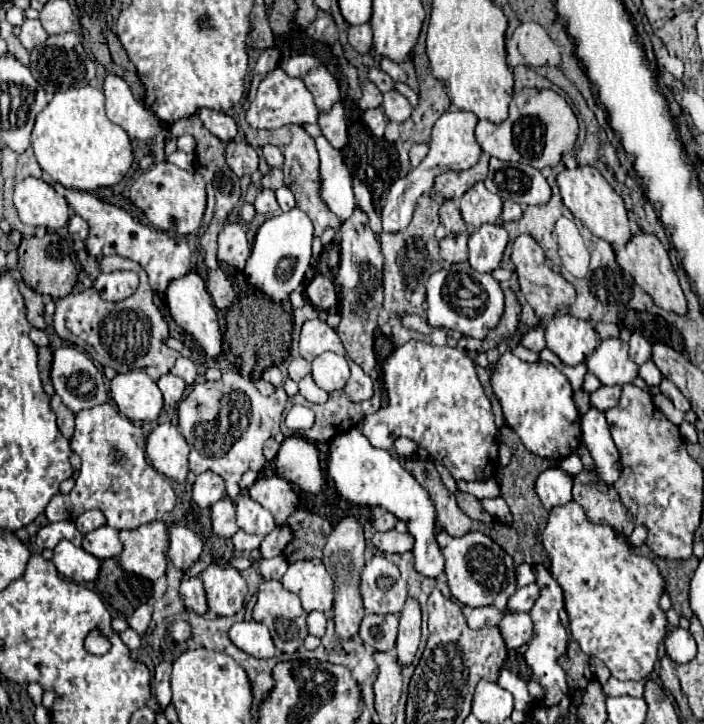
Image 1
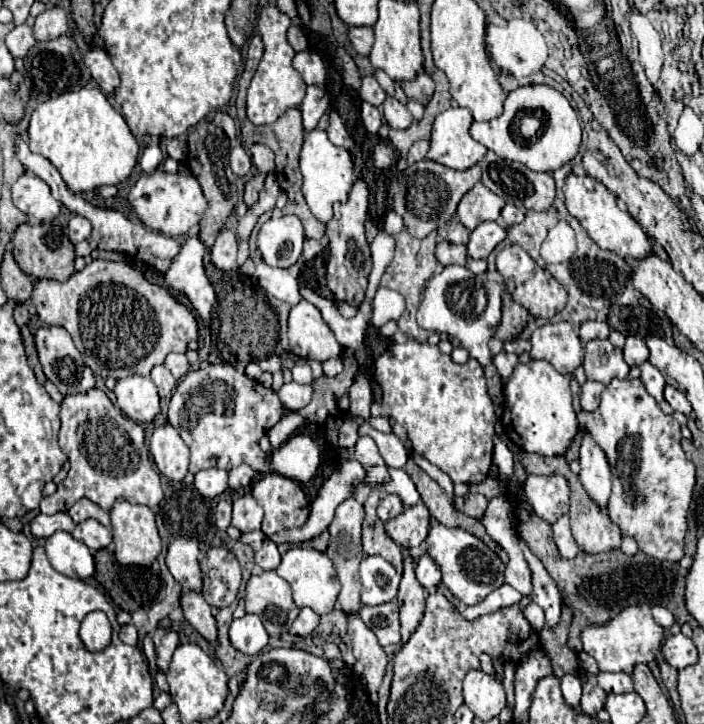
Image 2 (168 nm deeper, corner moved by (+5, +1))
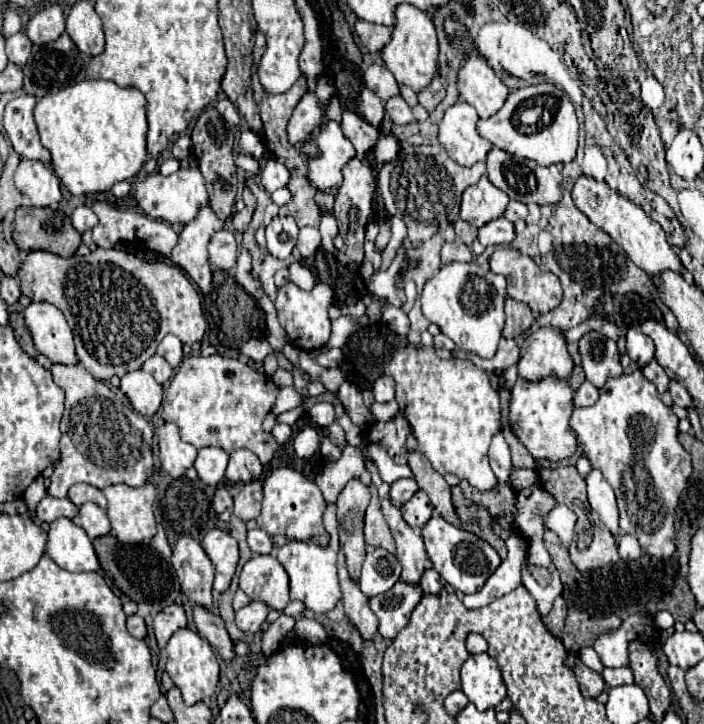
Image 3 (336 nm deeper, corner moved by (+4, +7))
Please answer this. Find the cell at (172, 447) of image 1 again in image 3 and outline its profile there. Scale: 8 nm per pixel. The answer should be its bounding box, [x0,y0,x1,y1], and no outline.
[156,422,196,478]

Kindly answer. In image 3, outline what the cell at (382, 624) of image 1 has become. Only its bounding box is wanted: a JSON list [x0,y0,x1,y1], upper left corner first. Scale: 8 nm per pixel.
[370,580,422,642]

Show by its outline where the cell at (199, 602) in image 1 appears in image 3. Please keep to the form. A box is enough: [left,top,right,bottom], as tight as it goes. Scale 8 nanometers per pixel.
[194,606,234,662]

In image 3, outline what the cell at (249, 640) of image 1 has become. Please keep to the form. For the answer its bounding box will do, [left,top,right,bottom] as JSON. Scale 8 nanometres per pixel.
[236,600,270,634]

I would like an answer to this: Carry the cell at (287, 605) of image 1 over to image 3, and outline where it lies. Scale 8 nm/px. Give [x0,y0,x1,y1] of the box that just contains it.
[240,556,288,610]

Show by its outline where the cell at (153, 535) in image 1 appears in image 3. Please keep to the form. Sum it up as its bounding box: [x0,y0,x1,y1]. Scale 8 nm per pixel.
[102,482,156,544]

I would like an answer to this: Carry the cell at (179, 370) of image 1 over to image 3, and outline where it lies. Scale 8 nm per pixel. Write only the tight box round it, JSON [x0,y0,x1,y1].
[156,334,184,368]

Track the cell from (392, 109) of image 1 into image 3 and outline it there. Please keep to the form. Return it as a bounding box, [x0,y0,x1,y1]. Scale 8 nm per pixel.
[386,96,414,124]

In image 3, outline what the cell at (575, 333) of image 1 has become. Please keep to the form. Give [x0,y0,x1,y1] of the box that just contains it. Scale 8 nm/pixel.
[518,328,572,382]

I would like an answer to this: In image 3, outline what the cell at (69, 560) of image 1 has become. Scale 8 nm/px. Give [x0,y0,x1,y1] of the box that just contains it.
[46,518,100,572]

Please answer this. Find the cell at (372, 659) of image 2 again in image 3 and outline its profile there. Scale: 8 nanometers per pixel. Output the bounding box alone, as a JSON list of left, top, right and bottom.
[338,548,378,640]

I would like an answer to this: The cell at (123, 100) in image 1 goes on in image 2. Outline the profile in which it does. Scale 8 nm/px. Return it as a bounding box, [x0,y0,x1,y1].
[85,48,119,98]

